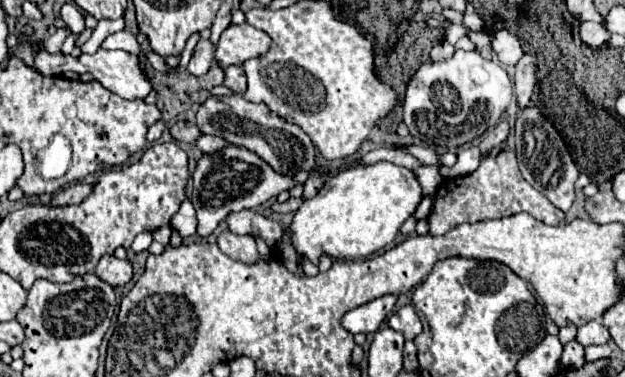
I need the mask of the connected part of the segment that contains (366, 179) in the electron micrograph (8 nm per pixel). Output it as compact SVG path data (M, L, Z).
M375 162L375 164L355 164L347 170L341 170L333 174L325 186L319 190L319 194L311 200L305 200L301 208L297 210L293 222L291 222L291 232L293 232L293 244L297 254L307 256L313 264L317 264L319 256L325 252L331 258L367 258L373 252L385 248L395 240L399 234L403 222L413 216L417 210L419 202L423 200L423 190L421 184L415 176L413 170L391 164L391 162Z

